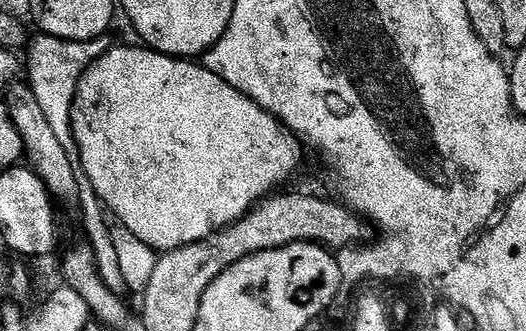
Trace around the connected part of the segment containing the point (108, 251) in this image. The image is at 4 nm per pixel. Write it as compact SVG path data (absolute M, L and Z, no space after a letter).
M38 35L38 40L28 45L29 52L29 77L27 83L29 89L35 94L35 102L51 125L51 131L57 135L58 141L67 152L67 159L75 172L75 182L79 184L79 198L77 204L81 208L81 220L85 223L84 239L91 246L95 254L95 266L99 270L99 278L103 280L103 286L111 290L116 296L124 297L129 284L125 281L125 268L121 265L121 252L113 241L113 232L105 221L107 209L101 203L101 199L95 194L95 186L91 186L91 178L87 178L87 170L80 168L81 155L79 146L73 137L73 123L71 122L71 110L73 109L73 98L77 93L77 83L83 78L87 69L100 58L103 53L109 51L111 44L108 39L98 38L96 40L60 40L54 36Z

